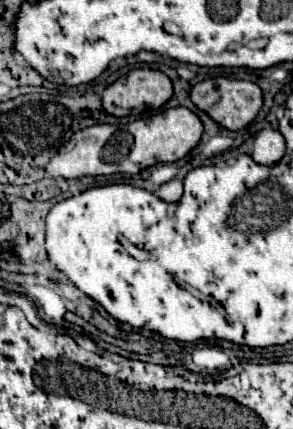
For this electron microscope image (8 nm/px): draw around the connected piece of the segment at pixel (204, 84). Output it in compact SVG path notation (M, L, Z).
M227 77L207 79L207 81L201 81L201 83L193 85L193 89L191 89L191 101L201 111L205 111L213 121L217 121L221 127L225 127L229 131L239 131L245 125L249 125L255 119L255 115L259 113L261 105L263 105L261 89L255 83L227 79Z

